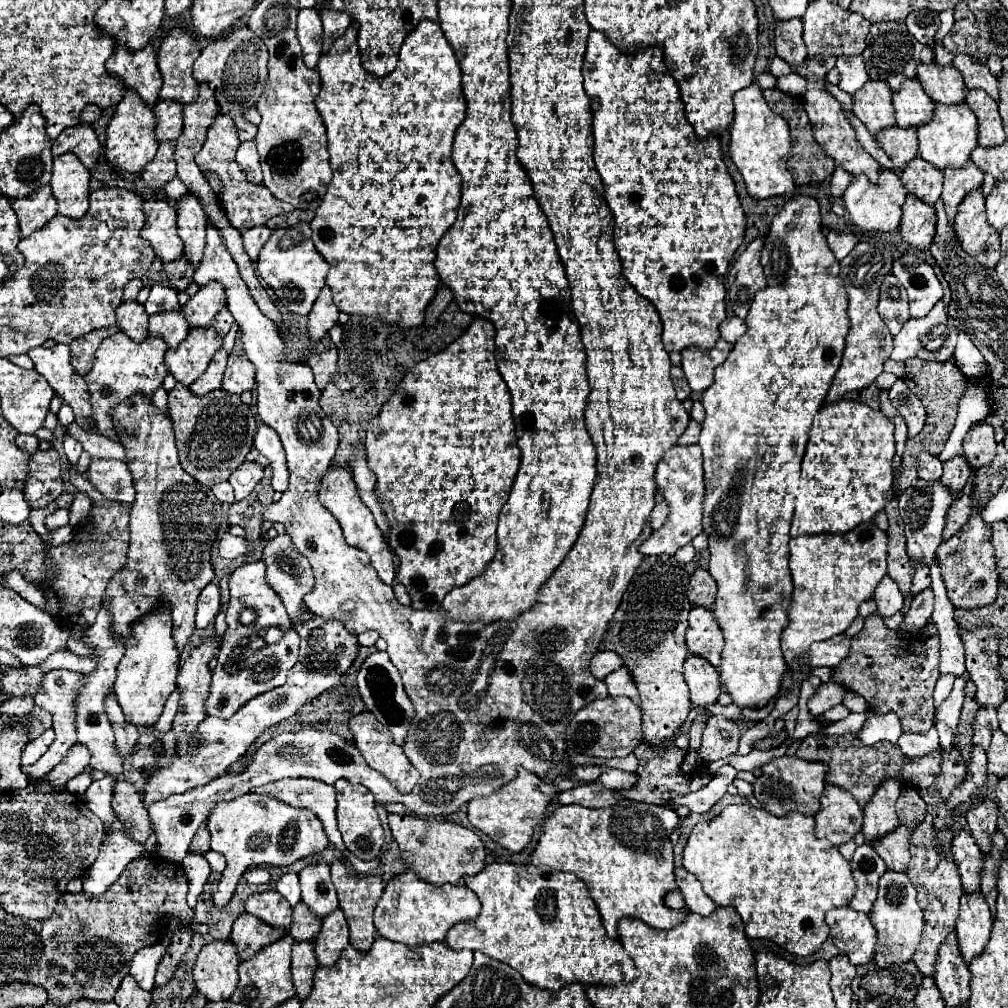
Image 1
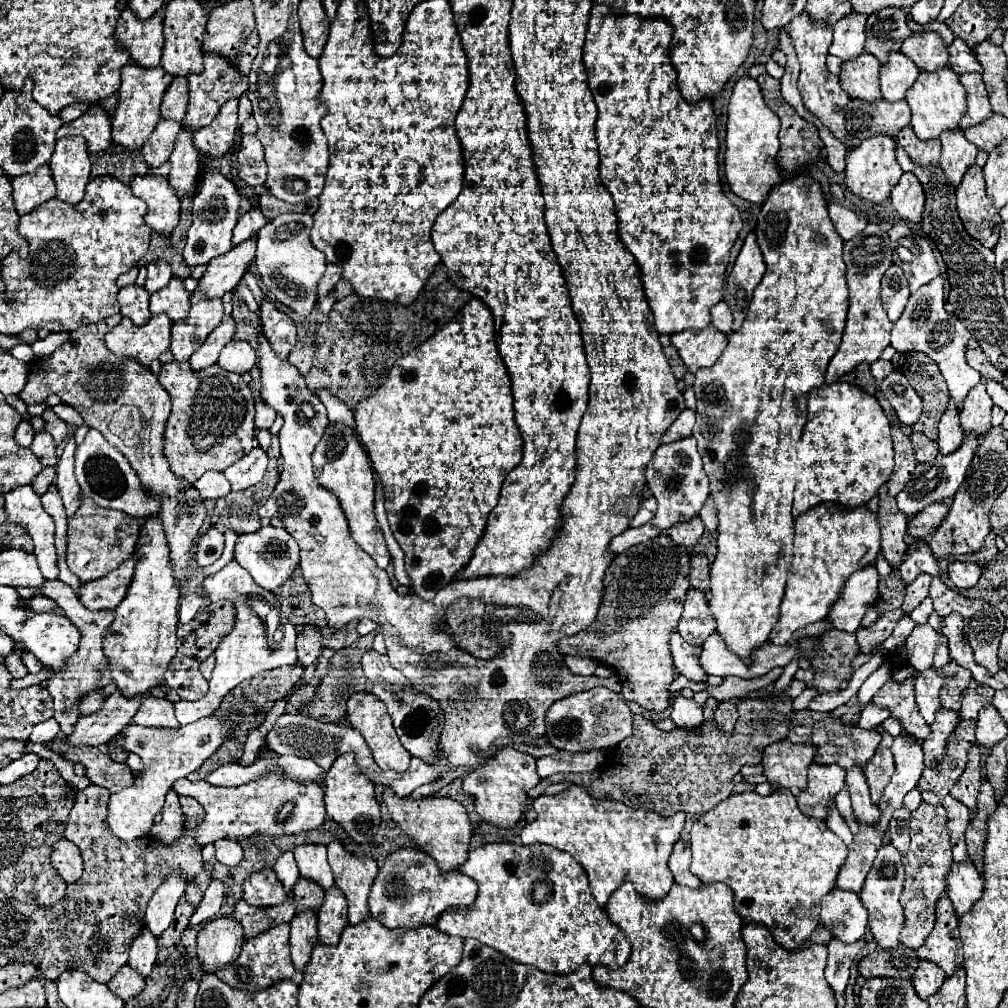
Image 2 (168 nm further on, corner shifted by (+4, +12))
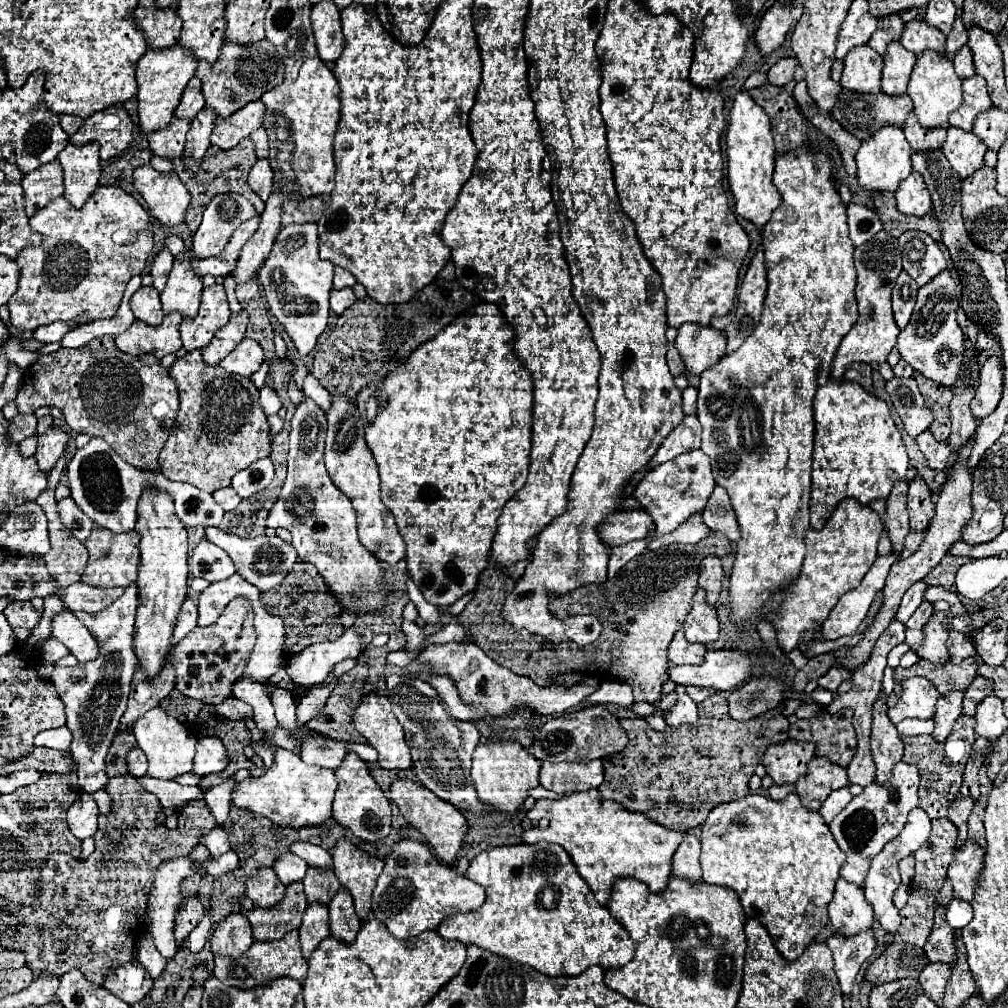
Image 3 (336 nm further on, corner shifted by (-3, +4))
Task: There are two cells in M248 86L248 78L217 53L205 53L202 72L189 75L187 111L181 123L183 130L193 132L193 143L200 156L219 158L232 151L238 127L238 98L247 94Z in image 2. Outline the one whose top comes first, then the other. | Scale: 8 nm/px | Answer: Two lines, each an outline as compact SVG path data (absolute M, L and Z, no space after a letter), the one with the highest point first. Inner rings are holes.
M205 53L202 72L196 75L191 74L188 77L189 99L186 115L181 122L183 130L195 132L210 125L222 105L228 99L239 98L241 95L247 94L248 86L248 78L240 75L238 69L230 61L218 56L217 53Z
M238 98L228 99L210 125L193 132L193 143L200 156L224 157L234 147L238 127Z

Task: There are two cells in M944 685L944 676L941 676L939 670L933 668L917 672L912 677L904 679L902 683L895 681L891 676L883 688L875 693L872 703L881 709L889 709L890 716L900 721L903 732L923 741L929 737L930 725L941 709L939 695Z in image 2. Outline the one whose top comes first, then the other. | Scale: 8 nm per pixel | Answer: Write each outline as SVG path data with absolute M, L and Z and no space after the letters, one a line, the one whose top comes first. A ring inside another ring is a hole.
M928 669L915 674L913 690L917 708L928 725L932 725L936 713L941 709L939 695L945 685L944 676L936 669Z
M915 675L904 679L902 683L891 676L883 688L875 693L872 703L881 709L889 709L890 716L900 721L903 732L923 741L929 737L931 729L921 716L920 708L917 708L914 682Z

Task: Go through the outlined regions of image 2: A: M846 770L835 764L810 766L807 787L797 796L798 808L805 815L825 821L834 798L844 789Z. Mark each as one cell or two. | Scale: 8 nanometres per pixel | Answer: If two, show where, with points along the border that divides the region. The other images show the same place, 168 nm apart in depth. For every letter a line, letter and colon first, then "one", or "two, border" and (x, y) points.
A: one

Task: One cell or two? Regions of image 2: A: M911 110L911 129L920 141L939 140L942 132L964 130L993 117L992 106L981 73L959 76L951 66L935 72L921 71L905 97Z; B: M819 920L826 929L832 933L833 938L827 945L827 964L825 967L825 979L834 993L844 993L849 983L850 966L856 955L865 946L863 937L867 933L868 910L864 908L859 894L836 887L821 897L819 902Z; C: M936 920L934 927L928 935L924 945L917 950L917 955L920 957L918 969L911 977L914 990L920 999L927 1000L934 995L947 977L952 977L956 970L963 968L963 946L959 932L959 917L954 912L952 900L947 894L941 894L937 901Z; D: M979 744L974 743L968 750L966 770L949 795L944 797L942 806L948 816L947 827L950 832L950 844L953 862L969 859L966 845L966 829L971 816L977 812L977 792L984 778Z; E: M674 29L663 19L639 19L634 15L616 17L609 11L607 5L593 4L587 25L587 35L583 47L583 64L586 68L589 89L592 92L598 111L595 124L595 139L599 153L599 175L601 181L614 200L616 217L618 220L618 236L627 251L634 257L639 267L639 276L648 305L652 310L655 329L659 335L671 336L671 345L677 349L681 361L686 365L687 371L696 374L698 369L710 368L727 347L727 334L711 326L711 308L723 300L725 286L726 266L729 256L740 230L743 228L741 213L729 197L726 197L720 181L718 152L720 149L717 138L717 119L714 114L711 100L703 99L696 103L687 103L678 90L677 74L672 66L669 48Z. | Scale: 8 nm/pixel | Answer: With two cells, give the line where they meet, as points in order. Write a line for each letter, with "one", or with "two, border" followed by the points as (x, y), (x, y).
A: two, border (959, 76), (959, 82), (965, 89), (967, 105), (959, 121), (960, 129)
B: two, border (833, 938), (837, 937), (849, 943), (863, 939)
C: two, border (921, 960), (925, 959), (936, 964), (946, 977)
D: two, border (949, 793), (959, 800), (972, 814)
E: two, border (710, 326), (698, 329), (685, 328), (670, 335)

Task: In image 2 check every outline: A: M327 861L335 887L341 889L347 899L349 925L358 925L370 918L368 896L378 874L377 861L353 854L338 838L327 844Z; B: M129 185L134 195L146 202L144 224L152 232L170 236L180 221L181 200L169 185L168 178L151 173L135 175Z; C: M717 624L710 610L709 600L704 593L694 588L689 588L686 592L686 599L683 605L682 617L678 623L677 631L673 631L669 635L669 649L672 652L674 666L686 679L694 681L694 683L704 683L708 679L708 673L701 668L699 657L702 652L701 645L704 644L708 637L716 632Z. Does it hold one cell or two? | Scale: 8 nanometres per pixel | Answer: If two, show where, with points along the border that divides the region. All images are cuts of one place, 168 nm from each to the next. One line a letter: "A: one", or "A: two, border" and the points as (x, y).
A: one
B: one
C: two, border (677, 630), (690, 644), (700, 646)

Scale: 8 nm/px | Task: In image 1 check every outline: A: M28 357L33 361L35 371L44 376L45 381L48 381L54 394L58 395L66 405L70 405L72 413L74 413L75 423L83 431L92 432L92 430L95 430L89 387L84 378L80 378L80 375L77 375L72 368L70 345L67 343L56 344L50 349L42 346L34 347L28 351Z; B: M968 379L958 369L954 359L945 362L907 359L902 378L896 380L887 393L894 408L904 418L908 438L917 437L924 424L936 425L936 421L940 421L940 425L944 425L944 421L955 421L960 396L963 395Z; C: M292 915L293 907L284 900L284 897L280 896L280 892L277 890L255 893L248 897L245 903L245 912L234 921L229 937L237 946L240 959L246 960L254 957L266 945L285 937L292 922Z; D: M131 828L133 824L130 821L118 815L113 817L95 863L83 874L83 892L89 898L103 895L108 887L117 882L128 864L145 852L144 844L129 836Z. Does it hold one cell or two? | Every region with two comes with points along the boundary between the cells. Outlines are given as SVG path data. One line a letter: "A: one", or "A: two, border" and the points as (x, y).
A: one
B: two, border (901, 378), (920, 401), (925, 411), (925, 423)
C: two, border (245, 912), (249, 912), (268, 924), (287, 931)
D: one

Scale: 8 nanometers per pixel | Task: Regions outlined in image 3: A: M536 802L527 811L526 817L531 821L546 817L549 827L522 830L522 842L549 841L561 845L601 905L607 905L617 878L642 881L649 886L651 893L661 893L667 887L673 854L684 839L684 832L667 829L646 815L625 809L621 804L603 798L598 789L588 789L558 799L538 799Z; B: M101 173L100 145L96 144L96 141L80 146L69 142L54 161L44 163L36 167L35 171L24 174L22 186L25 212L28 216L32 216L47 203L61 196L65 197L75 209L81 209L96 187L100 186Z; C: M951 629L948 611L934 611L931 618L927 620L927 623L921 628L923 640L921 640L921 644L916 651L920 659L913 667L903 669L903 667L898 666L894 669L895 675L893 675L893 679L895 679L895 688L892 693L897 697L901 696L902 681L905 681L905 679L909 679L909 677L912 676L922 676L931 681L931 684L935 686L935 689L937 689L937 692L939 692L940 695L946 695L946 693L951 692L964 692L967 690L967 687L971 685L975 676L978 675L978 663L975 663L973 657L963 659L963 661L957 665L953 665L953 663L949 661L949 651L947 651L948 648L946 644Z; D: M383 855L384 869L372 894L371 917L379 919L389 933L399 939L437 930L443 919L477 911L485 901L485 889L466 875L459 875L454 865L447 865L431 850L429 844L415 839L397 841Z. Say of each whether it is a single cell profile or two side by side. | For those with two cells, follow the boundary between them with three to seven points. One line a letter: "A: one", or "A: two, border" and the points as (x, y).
A: one
B: two, border (56, 157), (63, 172), (63, 195)
C: two, border (920, 658), (930, 660), (936, 665), (940, 665), (946, 660), (948, 661)
D: one

